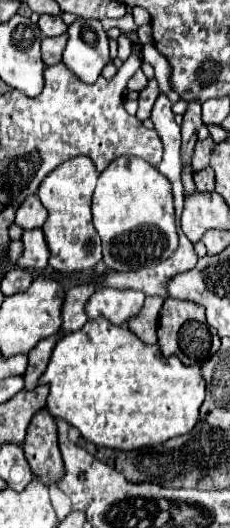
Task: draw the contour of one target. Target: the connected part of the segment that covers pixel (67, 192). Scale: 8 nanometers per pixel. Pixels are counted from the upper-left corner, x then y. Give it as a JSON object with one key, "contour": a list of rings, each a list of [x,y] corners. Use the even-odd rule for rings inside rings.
{"contour":[[[79,155],[69,159],[51,171],[39,185],[39,199],[49,211],[49,217],[43,225],[45,241],[49,247],[49,265],[59,273],[77,273],[89,271],[101,261],[101,239],[91,223],[91,197],[97,183],[97,169],[91,159]]]}

